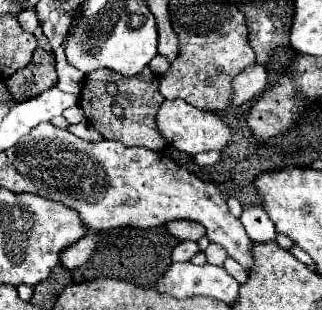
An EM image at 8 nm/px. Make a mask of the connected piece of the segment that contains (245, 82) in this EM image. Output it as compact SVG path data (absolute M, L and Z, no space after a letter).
M252 64L246 70L242 70L238 76L234 76L234 86L232 86L232 106L242 106L250 100L254 100L260 92L264 92L268 82L266 70L260 64Z

